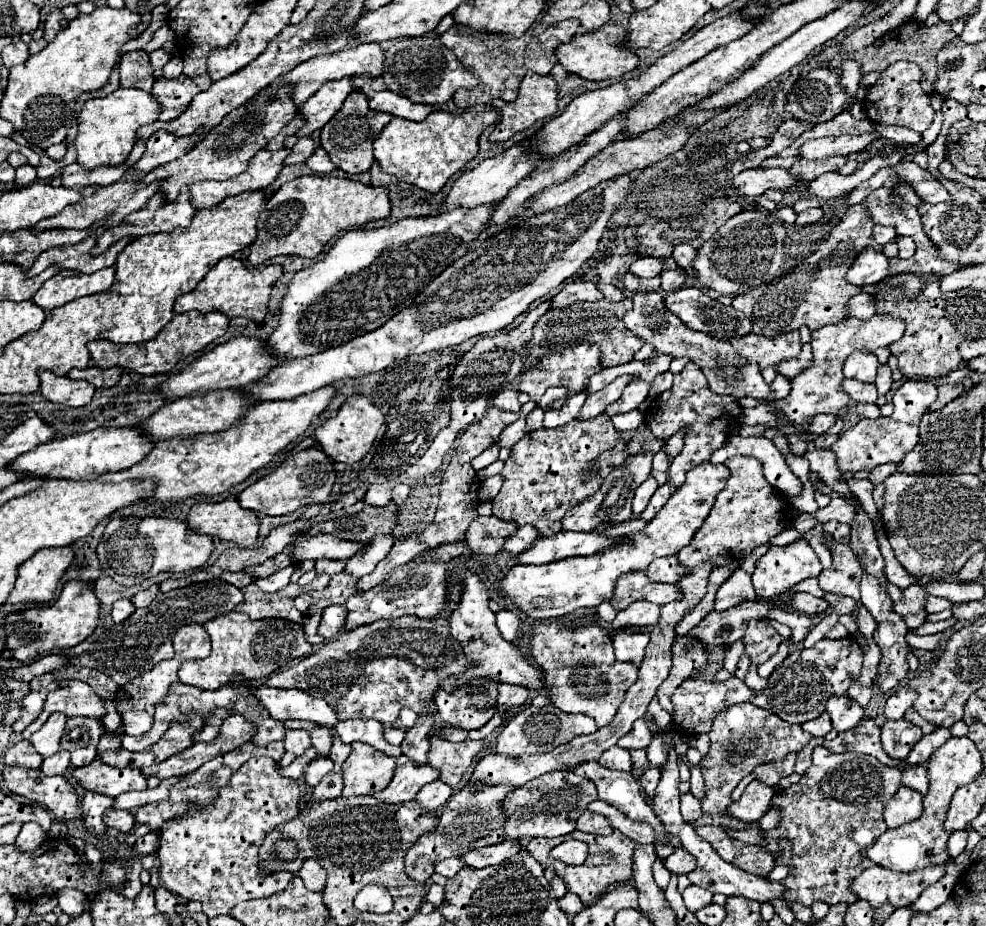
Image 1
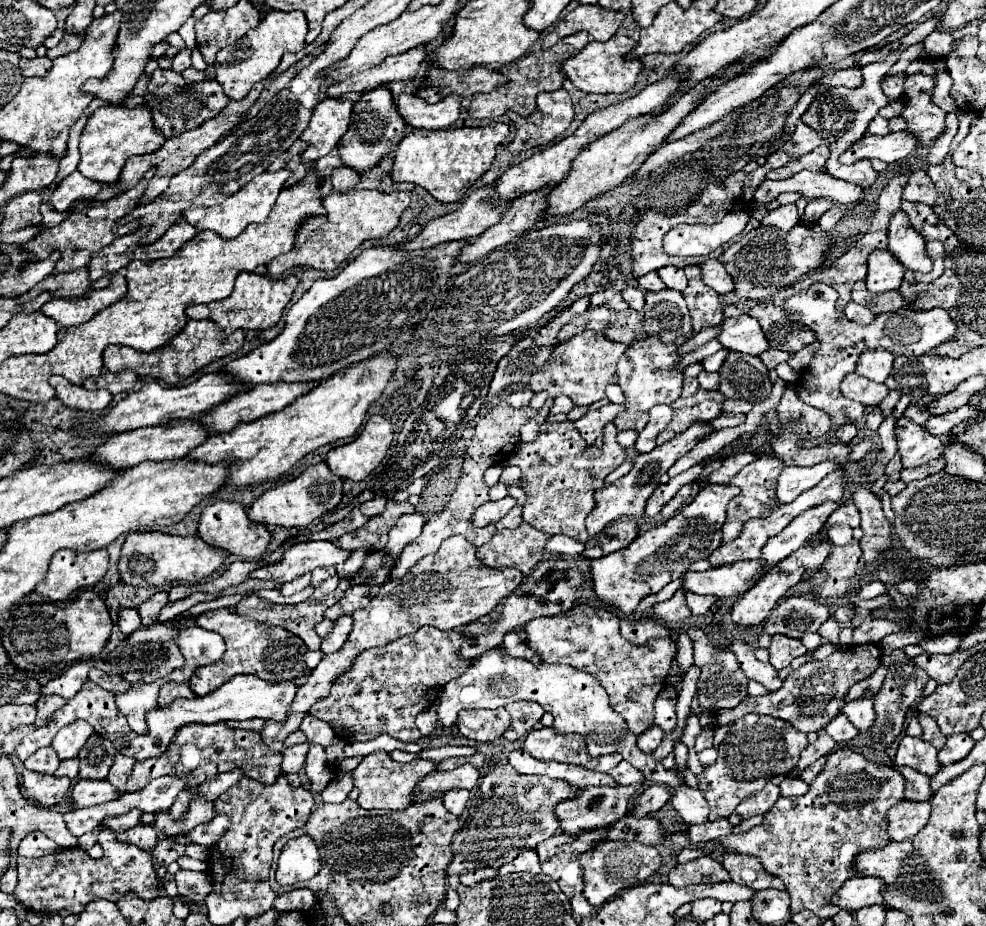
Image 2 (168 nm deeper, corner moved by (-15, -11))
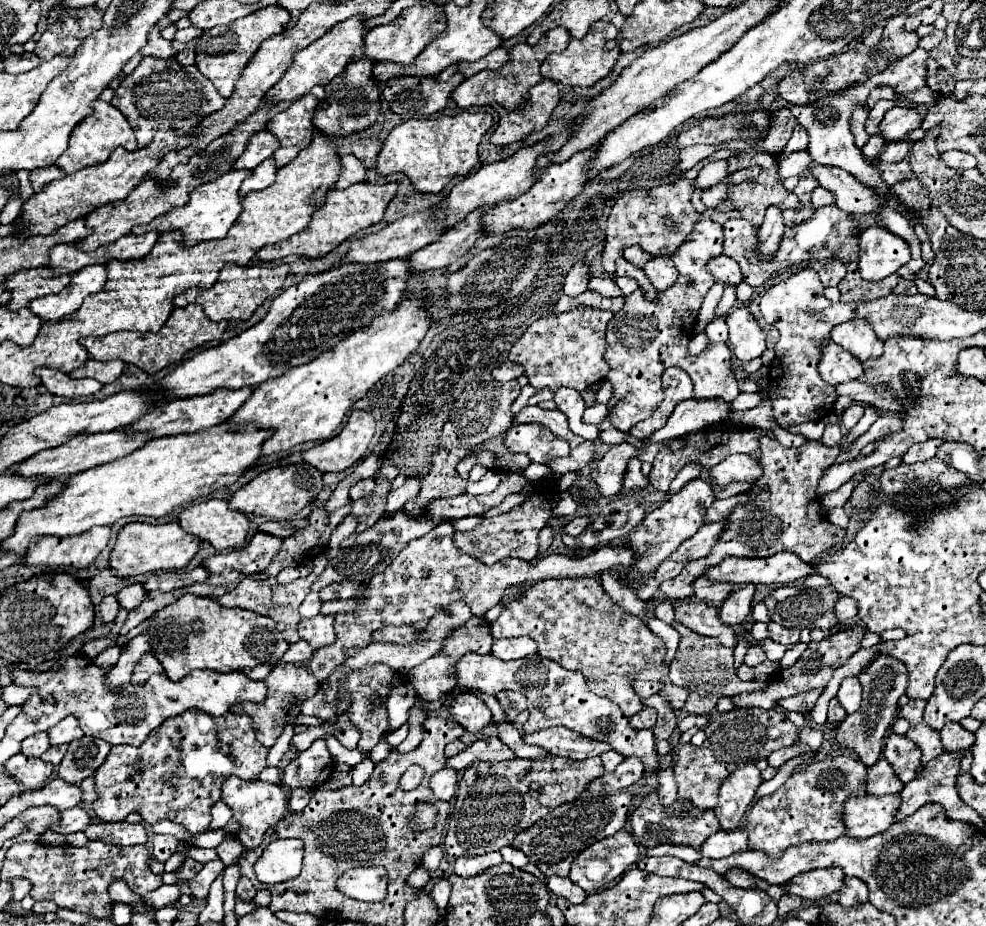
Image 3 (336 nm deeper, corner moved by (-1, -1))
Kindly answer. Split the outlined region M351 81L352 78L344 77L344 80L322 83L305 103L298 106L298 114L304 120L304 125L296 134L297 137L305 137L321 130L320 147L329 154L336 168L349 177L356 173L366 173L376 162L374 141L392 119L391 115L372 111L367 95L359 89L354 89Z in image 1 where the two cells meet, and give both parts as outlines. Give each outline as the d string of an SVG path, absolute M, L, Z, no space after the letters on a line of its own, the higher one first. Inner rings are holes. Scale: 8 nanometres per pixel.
M344 77L344 80L322 83L305 103L298 106L298 114L304 120L304 125L297 131L297 137L311 136L332 120L345 99L354 91L351 81L352 78Z
M354 89L343 102L341 109L335 113L332 120L328 121L328 124L320 129L320 147L325 149L336 168L342 170L343 175L352 177L356 173L366 173L376 162L376 159L374 159L374 141L391 119L391 115L372 111L367 95L359 89Z

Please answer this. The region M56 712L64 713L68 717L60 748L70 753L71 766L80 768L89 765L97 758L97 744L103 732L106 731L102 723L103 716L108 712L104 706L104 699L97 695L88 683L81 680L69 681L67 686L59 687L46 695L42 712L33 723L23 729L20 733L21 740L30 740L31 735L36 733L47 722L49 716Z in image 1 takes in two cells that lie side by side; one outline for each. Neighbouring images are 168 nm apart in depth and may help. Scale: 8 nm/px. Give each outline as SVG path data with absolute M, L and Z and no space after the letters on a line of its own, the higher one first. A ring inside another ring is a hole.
M81 680L69 681L67 686L59 687L46 695L42 712L37 719L30 723L21 732L21 740L30 740L49 716L53 713L64 713L70 717L90 717L94 720L102 720L108 712L102 699L95 691Z
M80 716L68 718L60 748L70 753L71 766L80 768L97 758L97 744L104 731L102 720Z

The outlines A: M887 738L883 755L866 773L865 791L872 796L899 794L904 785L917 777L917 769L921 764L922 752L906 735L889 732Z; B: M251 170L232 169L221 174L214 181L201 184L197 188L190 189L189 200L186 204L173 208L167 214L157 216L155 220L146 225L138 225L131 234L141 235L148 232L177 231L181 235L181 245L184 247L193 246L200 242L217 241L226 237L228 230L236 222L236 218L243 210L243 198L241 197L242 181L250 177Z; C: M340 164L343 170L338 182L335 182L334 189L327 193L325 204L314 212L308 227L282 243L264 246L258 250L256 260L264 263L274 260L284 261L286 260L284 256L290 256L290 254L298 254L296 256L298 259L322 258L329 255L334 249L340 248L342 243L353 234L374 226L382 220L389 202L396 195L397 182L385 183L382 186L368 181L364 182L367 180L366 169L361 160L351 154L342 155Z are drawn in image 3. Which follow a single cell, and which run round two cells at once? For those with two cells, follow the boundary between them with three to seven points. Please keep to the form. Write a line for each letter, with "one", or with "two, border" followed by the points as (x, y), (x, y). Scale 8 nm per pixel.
A: two, border (882, 755), (895, 775), (904, 784)
B: one
C: two, border (363, 181), (344, 188), (334, 188)

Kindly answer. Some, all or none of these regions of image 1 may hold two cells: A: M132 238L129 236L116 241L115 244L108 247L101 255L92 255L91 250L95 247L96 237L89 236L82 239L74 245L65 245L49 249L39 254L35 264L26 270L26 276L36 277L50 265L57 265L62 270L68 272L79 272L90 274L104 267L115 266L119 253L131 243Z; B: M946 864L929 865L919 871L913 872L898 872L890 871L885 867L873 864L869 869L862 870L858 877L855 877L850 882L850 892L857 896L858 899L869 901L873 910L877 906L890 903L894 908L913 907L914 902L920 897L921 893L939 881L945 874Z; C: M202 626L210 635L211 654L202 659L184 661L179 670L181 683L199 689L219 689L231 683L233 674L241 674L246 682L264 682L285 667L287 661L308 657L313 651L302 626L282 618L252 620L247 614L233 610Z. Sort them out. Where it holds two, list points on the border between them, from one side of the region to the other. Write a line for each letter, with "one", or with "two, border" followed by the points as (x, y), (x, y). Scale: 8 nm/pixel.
A: one
B: one
C: one

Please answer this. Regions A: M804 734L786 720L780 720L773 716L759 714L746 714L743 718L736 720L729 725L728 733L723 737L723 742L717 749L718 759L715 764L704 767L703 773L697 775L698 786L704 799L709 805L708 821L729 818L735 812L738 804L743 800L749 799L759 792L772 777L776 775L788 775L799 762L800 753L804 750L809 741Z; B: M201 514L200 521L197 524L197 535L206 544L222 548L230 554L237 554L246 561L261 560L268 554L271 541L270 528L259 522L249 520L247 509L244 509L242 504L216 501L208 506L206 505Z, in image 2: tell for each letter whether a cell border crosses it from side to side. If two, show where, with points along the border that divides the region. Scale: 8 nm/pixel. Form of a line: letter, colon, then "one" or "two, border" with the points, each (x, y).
A: one
B: one

